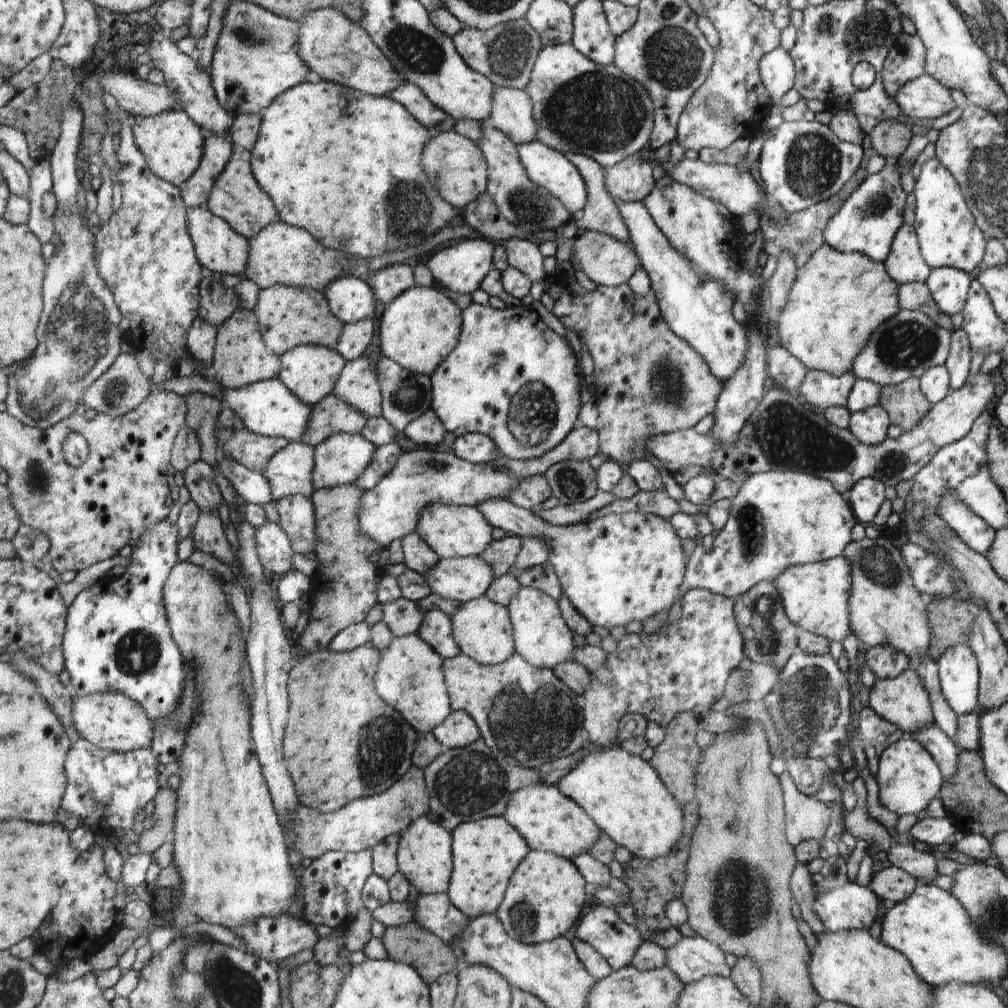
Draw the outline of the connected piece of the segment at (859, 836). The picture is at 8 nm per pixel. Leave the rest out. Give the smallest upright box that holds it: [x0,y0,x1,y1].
[843,774,893,853]

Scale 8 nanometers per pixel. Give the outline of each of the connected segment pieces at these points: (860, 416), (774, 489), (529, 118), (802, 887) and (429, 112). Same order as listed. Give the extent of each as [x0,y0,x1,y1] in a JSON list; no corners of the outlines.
[[848,404,891,445],[668,470,856,625],[492,87,536,146],[791,862,827,936],[387,83,448,128]]

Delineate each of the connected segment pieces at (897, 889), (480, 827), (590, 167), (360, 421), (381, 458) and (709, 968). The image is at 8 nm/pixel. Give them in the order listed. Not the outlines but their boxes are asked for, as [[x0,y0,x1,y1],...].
[[871,865,918,904],[447,817,530,918],[565,154,630,240],[299,394,367,448],[355,443,401,491],[665,935,732,985]]

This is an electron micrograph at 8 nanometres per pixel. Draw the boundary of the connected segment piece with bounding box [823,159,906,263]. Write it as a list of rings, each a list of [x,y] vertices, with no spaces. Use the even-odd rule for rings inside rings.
[[[888,159],[878,174],[868,177],[848,196],[842,208],[828,220],[823,231],[823,240],[832,249],[842,253],[860,253],[871,260],[884,263],[890,254],[896,232],[904,224],[902,212],[906,202],[906,192],[902,176],[896,170],[896,159]]]

